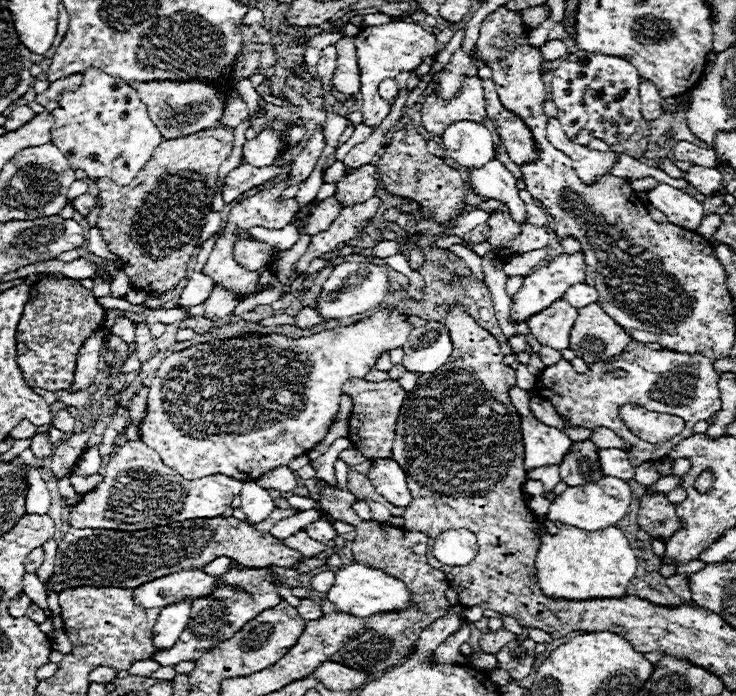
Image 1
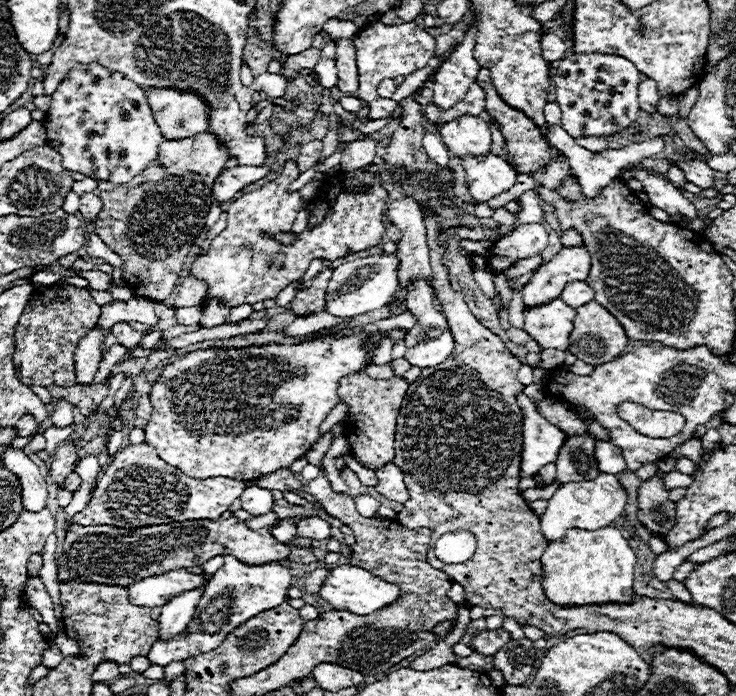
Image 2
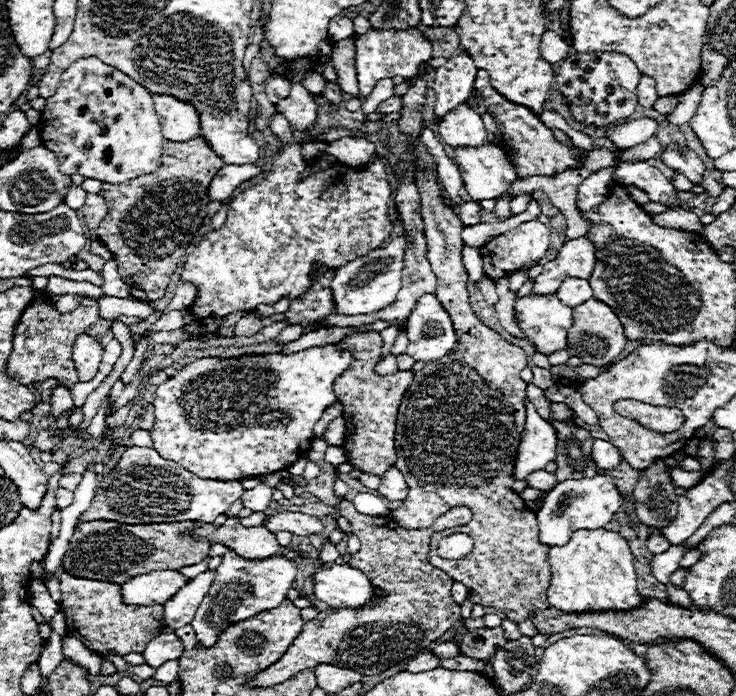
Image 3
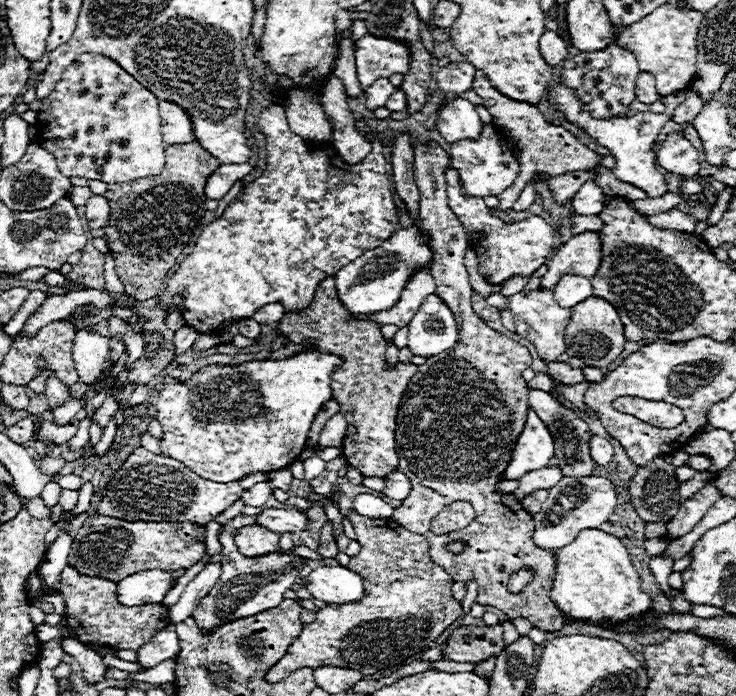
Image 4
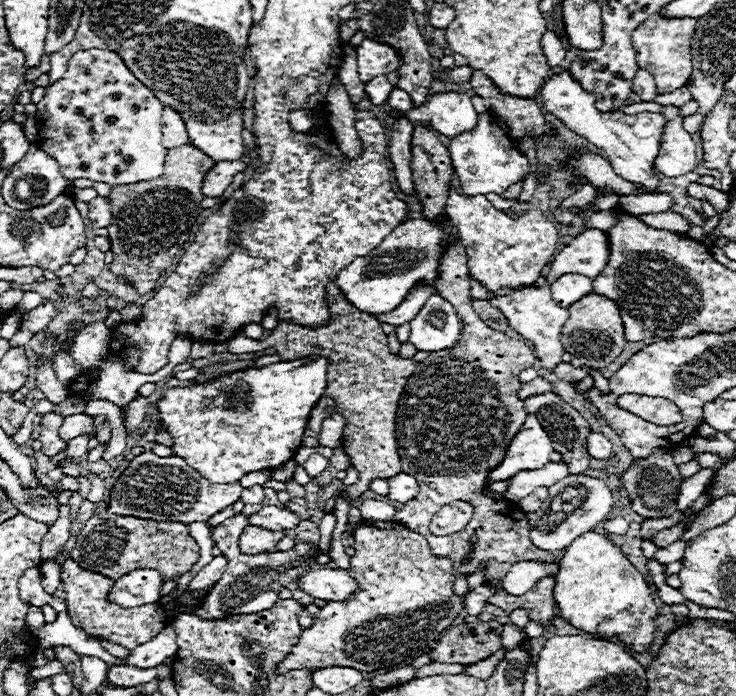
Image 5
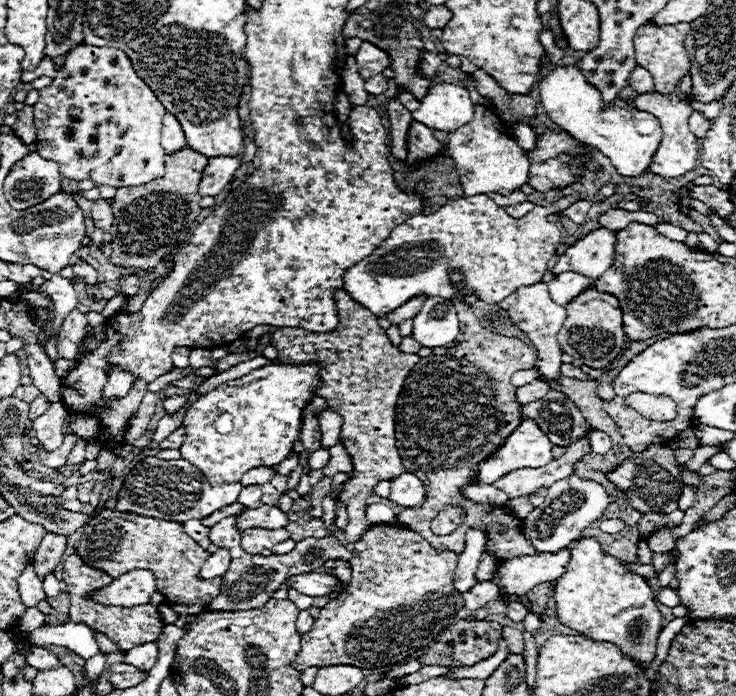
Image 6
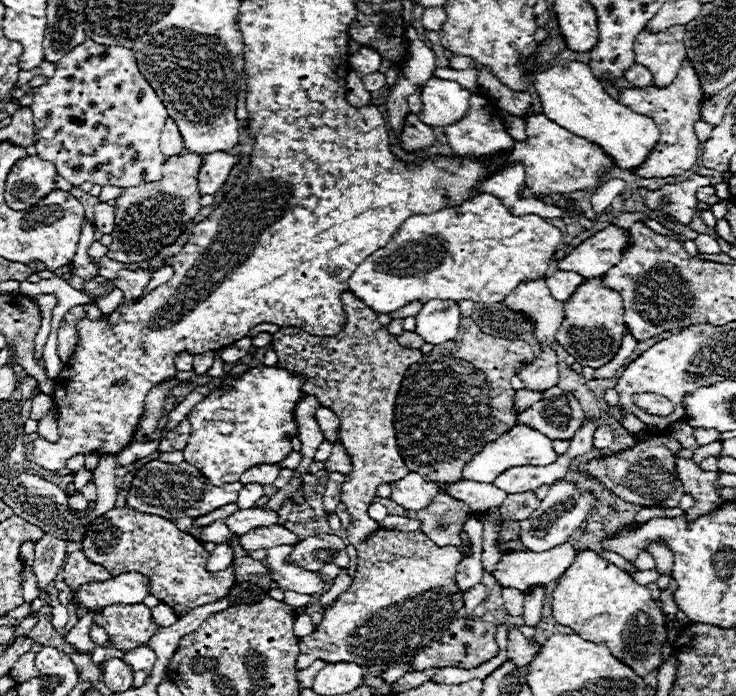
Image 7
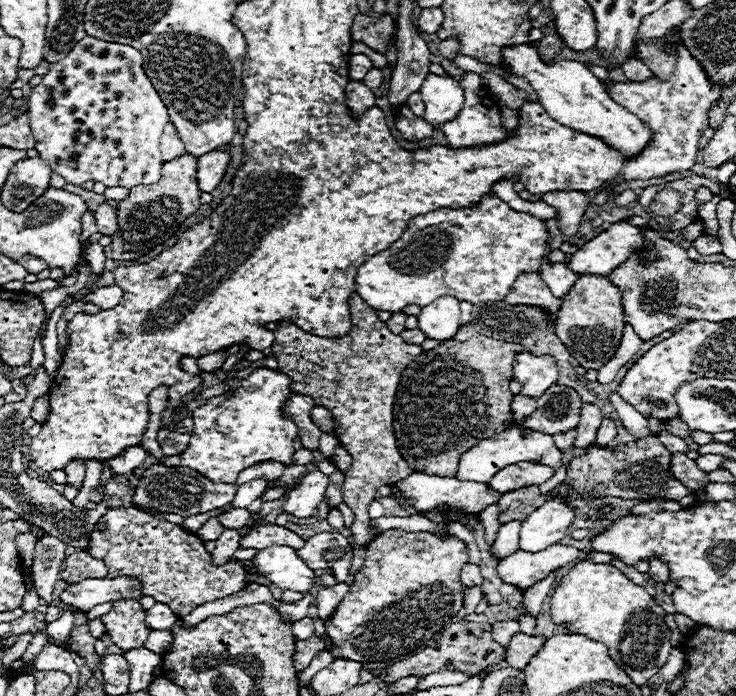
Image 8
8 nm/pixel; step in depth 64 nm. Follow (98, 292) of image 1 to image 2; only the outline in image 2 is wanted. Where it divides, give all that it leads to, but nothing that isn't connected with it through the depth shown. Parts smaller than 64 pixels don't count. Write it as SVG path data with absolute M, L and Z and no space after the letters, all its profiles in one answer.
M99 270L84 271L79 276L87 279L89 286L98 291L107 291L110 284L110 278Z

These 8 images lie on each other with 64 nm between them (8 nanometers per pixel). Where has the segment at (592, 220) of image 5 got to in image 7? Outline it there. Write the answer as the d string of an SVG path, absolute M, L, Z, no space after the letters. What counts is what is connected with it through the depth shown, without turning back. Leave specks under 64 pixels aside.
M626 212L626 214L620 214L612 224L616 224L616 226L622 226L622 228L630 228L634 222L638 222L638 220L644 220L646 216L642 216L642 214L636 214L636 212Z

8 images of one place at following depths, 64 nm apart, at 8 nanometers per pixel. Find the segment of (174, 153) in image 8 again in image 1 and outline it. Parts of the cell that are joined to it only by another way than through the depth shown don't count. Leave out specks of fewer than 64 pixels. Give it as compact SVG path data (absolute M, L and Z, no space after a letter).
M138 82L132 86L136 86L140 100L148 106L152 122L158 126L160 134L166 140L190 136L194 132L212 128L224 110L224 98L208 84L200 84L200 82Z

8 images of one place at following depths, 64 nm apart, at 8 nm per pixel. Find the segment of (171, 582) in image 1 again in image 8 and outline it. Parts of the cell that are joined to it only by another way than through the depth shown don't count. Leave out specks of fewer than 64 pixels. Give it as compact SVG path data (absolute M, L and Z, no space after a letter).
M126 576L112 578L112 580L110 578L102 578L102 580L86 578L84 582L68 584L68 588L60 596L60 602L64 602L66 606L80 608L82 612L88 612L96 604L116 602L120 598L130 598L130 600L142 598L140 584Z

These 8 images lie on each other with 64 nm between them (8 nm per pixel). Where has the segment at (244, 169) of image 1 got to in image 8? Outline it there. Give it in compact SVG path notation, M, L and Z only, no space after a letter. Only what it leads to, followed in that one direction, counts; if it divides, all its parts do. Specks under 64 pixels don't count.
M212 150L198 158L196 180L198 180L198 186L202 192L212 192L220 184L220 180L224 178L228 160L230 160L230 156L220 150Z

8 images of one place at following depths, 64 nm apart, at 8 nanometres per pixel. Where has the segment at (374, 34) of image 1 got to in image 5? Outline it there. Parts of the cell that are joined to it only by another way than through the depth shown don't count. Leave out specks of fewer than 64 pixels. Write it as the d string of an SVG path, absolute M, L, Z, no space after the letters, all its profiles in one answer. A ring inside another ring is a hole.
M364 38L362 44L368 44L368 46L358 46L358 50L356 50L358 74L360 74L362 82L368 82L378 74L387 75L398 70L400 60L398 60L398 54L390 46L372 42L368 38ZM370 44L374 44L374 46L370 46ZM396 90L396 92L392 92L390 94L390 106L392 108L398 108L398 110L412 110L414 108L414 104L412 104L412 98L406 94L406 92L402 92L402 90Z

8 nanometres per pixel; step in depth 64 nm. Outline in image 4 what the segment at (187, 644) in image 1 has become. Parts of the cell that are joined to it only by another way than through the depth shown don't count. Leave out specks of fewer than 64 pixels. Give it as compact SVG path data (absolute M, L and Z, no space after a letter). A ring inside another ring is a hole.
M238 514L226 524L222 524L218 540L222 544L222 560L224 570L216 582L216 586L208 592L208 596L202 598L200 606L194 612L194 618L202 630L212 630L214 626L220 626L224 622L246 618L270 608L276 608L284 600L284 592L294 584L300 568L296 564L302 560L294 554L266 554L260 558L246 558L240 556L236 544L234 544L234 530L240 530L242 526L256 524L256 516ZM166 626L156 636L152 636L150 642L146 642L140 650L136 650L138 664L144 668L156 666L156 664L170 660L170 658L176 658L178 652L180 652L180 646L178 646L174 626Z

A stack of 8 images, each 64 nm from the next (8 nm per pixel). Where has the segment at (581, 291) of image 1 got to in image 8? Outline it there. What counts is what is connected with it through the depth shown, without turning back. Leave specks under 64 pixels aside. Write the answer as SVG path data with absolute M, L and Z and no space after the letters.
M548 244L546 256L544 256L542 266L540 266L540 278L544 278L544 282L548 284L548 288L552 290L552 294L554 294L556 298L562 298L564 294L568 294L568 290L570 290L572 284L576 282L578 274L574 274L572 270L568 270L564 262L552 264L552 262L550 262L550 252L552 252L552 246Z

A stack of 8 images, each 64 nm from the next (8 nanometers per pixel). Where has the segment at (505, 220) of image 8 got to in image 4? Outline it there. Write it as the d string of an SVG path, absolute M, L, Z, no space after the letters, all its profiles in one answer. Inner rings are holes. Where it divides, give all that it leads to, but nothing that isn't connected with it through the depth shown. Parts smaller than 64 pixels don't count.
M448 168L446 172L446 182L448 182L448 192L450 192L450 210L456 214L460 224L464 226L464 232L476 232L480 234L472 242L472 250L478 258L478 272L482 278L492 284L504 284L506 280L514 276L526 276L530 278L550 256L554 250L554 234L556 230L540 216L528 216L520 222L508 224L494 216L490 208L484 204L484 198L466 198L460 192L460 182L458 182L458 172L454 168ZM416 224L408 228L396 230L382 246L368 250L348 266L336 272L336 290L340 292L340 300L344 302L346 310L352 314L374 314L382 310L390 310L398 300L408 284L410 276L420 268L432 266L432 250L428 246L428 236Z

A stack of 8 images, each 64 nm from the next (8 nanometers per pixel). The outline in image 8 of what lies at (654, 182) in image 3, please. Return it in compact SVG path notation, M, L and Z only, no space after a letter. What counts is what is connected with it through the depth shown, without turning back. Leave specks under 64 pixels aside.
M512 44L502 50L504 66L508 66L516 76L524 76L534 92L538 94L540 104L548 110L550 118L564 126L572 126L572 130L582 130L584 134L592 134L608 142L612 148L620 150L624 156L638 154L648 140L652 138L652 132L628 110L618 106L604 90L602 82L580 62L574 60L562 60L556 64L546 64L538 56L538 50L534 44Z

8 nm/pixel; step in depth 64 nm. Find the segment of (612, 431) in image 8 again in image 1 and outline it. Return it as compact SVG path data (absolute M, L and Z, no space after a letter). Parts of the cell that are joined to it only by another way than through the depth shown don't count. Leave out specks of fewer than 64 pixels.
M598 448L600 470L602 474L612 474L620 480L634 478L634 468L628 462L628 456L620 448Z

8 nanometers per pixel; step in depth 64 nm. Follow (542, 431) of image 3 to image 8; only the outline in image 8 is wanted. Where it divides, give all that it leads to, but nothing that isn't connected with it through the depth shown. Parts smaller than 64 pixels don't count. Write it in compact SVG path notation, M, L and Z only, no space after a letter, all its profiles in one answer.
M516 428L500 432L494 438L484 438L476 446L472 446L468 452L464 452L460 456L460 462L458 462L456 478L468 480L468 482L484 482L486 484L504 466L516 464L516 462L532 462L532 460L540 460L544 466L550 466L555 470L555 475L551 478L551 483L543 483L539 486L542 494L547 494L560 484L560 482L565 480L566 468L563 467L562 452L556 448L554 438L550 434L544 434L544 432L532 432L528 438L522 438L520 430L516 430Z

